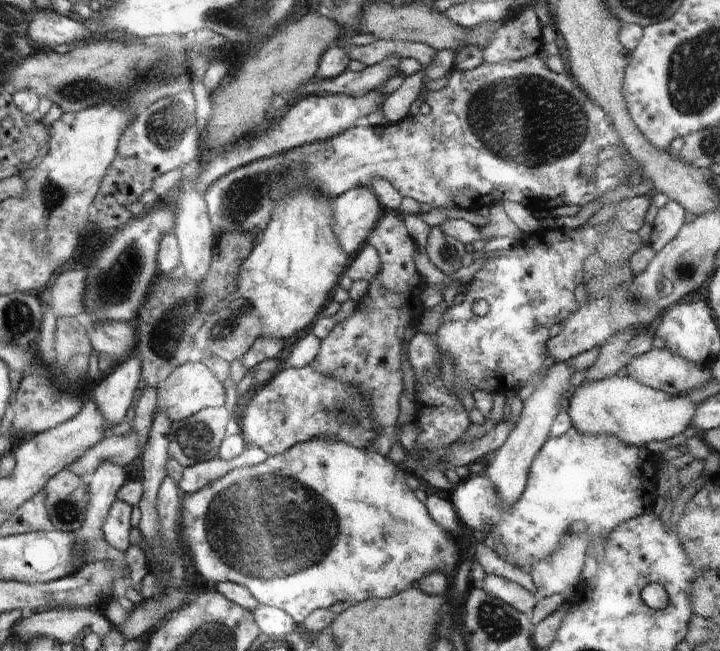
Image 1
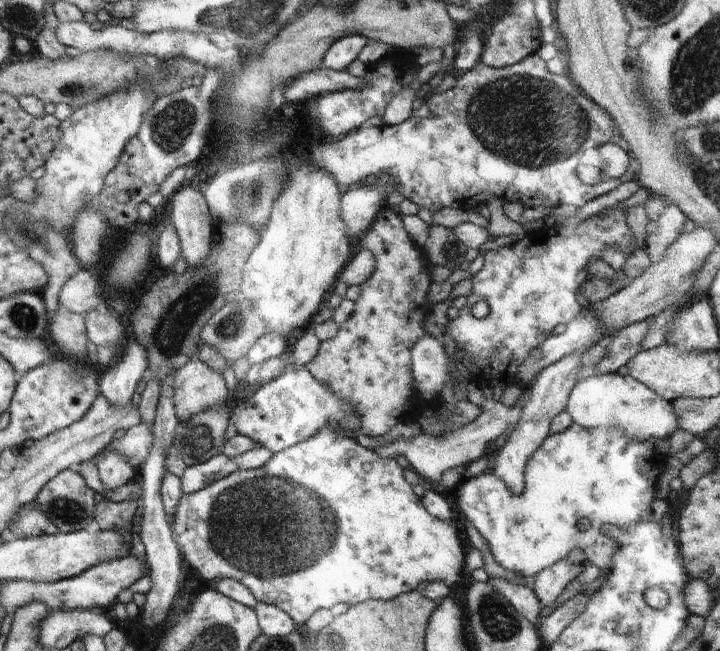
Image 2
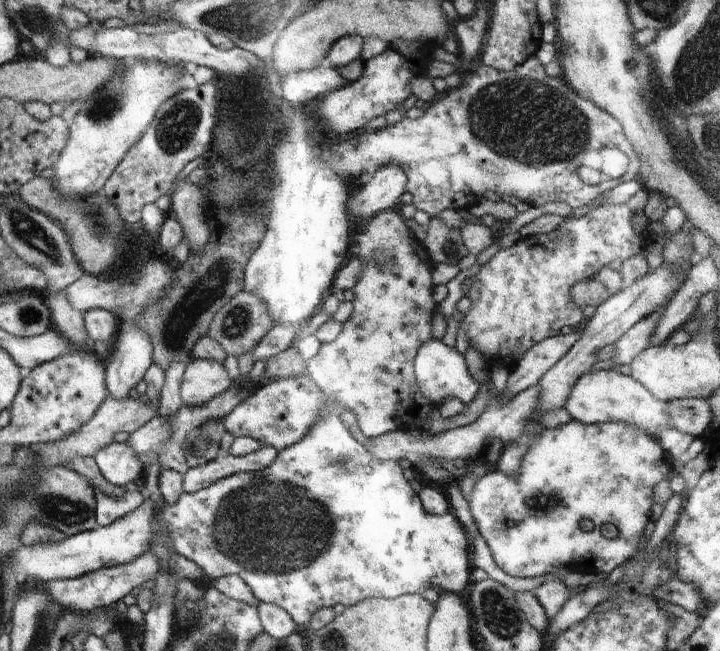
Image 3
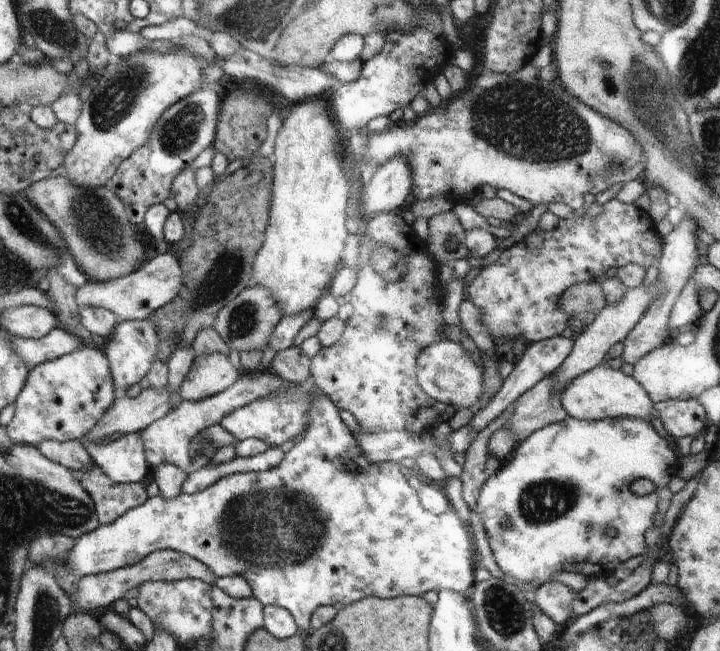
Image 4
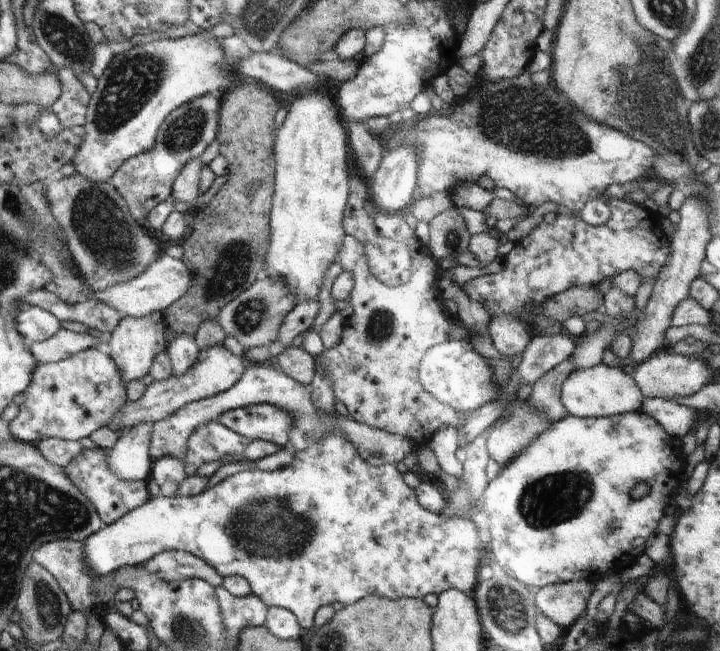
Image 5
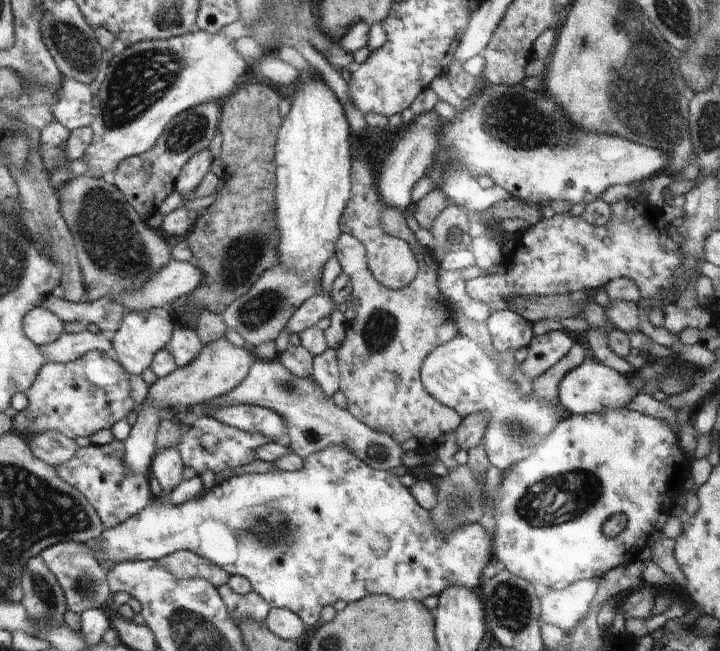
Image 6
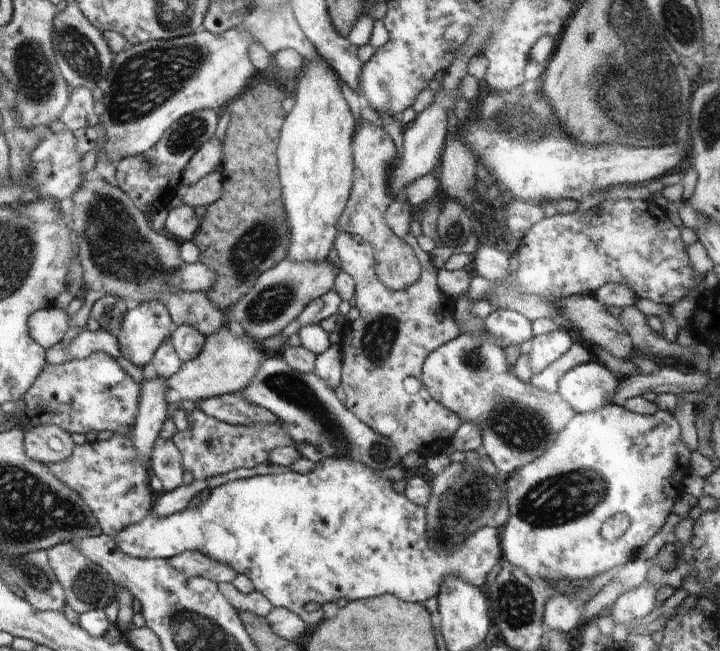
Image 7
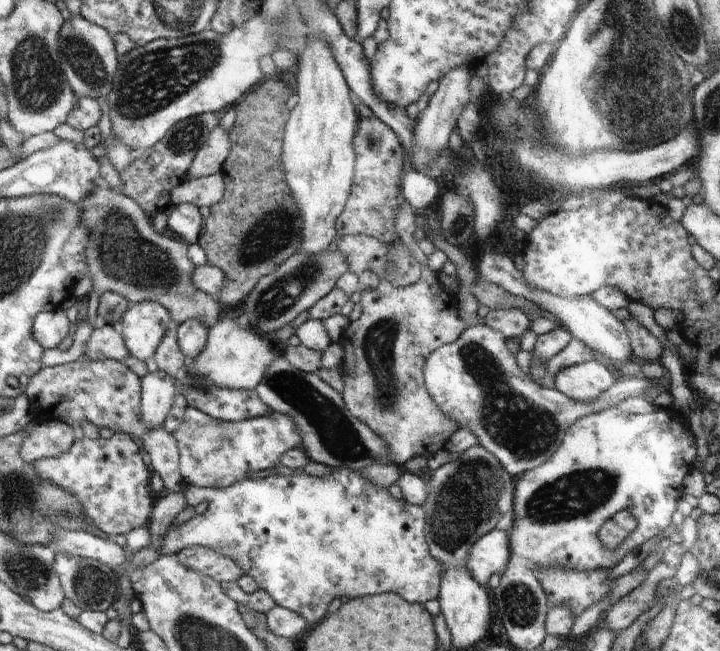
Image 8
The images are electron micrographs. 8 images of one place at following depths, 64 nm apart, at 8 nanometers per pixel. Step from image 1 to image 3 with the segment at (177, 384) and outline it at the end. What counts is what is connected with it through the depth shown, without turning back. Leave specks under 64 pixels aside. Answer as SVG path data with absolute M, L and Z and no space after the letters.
M192 358L182 376L179 394L182 404L200 406L226 392L232 385L224 364Z

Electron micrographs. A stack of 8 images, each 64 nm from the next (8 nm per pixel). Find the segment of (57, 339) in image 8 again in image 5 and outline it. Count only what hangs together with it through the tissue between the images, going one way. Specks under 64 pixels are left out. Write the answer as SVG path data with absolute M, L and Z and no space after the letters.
M35 306L22 307L20 312L16 312L14 322L21 336L32 342L48 340L62 329L60 321L53 314Z

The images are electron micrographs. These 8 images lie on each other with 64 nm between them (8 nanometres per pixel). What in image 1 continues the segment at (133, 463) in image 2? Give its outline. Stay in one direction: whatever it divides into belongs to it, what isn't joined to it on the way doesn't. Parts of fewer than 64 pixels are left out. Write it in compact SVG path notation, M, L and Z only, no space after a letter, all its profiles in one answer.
M131 428L129 434L126 435L107 434L102 442L92 446L82 458L78 458L72 464L71 471L76 476L87 479L104 460L110 460L120 466L128 466L136 462L139 456L138 436L136 436L134 428Z

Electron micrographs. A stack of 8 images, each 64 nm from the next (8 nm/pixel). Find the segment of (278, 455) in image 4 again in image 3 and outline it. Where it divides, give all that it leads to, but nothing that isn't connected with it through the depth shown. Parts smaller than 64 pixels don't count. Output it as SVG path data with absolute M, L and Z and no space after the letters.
M263 446L260 450L246 454L246 456L222 455L216 457L208 464L189 468L188 472L183 474L183 492L194 494L237 472L261 471L262 468L268 468L276 460L278 454L280 451L276 448Z

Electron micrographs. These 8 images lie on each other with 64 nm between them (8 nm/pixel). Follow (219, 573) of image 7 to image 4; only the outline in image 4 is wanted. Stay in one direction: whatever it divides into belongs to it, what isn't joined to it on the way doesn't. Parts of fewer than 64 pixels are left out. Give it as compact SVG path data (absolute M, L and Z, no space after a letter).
M170 549L157 550L146 556L144 560L138 561L135 565L119 568L112 572L80 577L78 582L74 582L76 590L72 594L72 600L76 602L75 608L77 610L96 610L96 608L106 608L106 606L114 604L116 600L124 598L128 594L128 590L136 588L140 584L148 582L148 580L173 583L186 579L202 580L202 582L209 585L214 585L214 582L218 580L214 576L214 572L210 572L210 568L206 568L205 564L198 562L192 556L174 552Z

